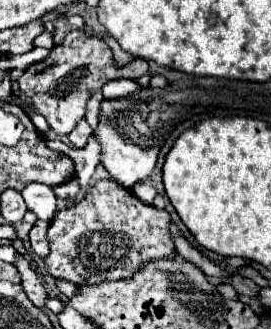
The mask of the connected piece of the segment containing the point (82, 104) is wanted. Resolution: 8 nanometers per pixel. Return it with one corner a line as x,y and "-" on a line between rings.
71,30
63,44
51,48
49,56
37,64
31,64
23,76
17,80
21,94
29,104
45,116
49,126
57,134
69,134
79,120
87,114
89,96
103,88
103,84
119,78
141,78
149,72
147,60
135,58
125,66
115,66
111,48
97,36
87,36
83,30

